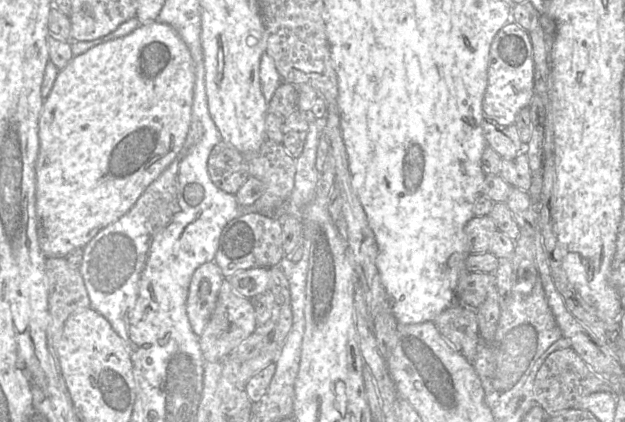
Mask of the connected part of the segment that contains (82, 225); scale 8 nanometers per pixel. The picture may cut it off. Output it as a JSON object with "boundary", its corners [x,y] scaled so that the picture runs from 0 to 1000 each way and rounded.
{"boundary":[[[245,50],[237,57],[227,57],[219,64],[208,81],[168,97],[160,102],[133,128],[125,133],[117,133],[117,137],[110,145],[110,149],[93,171],[86,201],[82,211],[78,227],[69,239],[64,273],[62,273],[62,353],[61,353],[61,372],[58,377],[58,512],[59,512],[59,564],[62,588],[67,602],[74,611],[80,609],[107,609],[115,595],[125,588],[134,588],[155,555],[158,547],[171,538],[173,533],[187,524],[192,514],[200,509],[218,481],[227,457],[234,450],[234,445],[245,434],[254,417],[267,400],[267,396],[278,382],[290,351],[294,344],[298,332],[304,291],[306,291],[306,270],[307,270],[307,246],[310,230],[310,199],[312,199],[312,173],[310,173],[310,154],[309,142],[304,128],[304,118],[283,78],[278,66],[272,59],[259,55],[256,50]]]}

